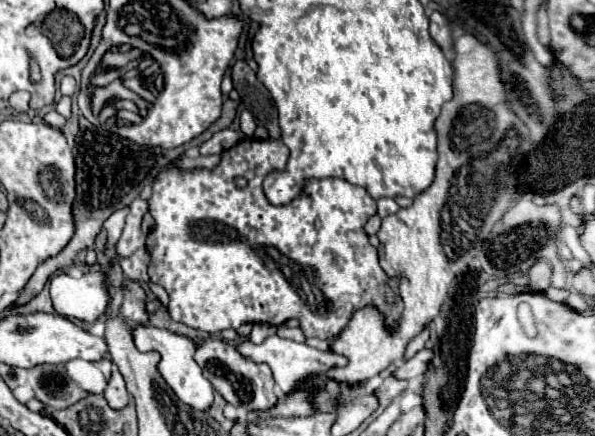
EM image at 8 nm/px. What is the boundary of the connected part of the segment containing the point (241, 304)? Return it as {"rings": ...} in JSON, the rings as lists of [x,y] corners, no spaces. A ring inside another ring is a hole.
{"rings":[[[245,139],[245,141],[237,143],[235,147],[223,151],[221,153],[221,163],[217,167],[213,167],[213,169],[183,171],[175,163],[169,163],[159,171],[157,179],[153,181],[153,193],[151,193],[151,197],[147,201],[149,203],[149,213],[155,219],[155,225],[147,235],[147,251],[149,251],[149,257],[151,257],[151,261],[149,261],[149,279],[153,283],[161,285],[169,293],[171,319],[179,321],[179,323],[185,323],[187,327],[207,331],[207,333],[219,333],[223,329],[237,329],[243,323],[267,323],[267,325],[279,327],[289,319],[299,319],[305,337],[319,337],[319,339],[325,339],[325,341],[333,341],[339,335],[339,331],[349,323],[353,311],[371,303],[385,315],[389,327],[395,327],[399,317],[401,317],[401,311],[397,311],[397,307],[399,307],[397,305],[399,303],[399,287],[397,287],[399,279],[389,279],[385,275],[385,271],[379,267],[377,249],[369,243],[369,235],[363,229],[365,221],[371,215],[377,213],[375,199],[359,185],[353,185],[353,183],[349,183],[345,179],[329,177],[329,179],[307,179],[301,193],[299,193],[299,197],[291,199],[289,205],[279,205],[277,207],[277,205],[267,201],[261,183],[267,177],[267,173],[285,171],[287,159],[289,159],[289,149],[285,147],[285,143],[281,139],[265,139],[265,141]],[[237,177],[247,179],[247,185],[243,189],[237,187],[237,183],[235,183]]]}

